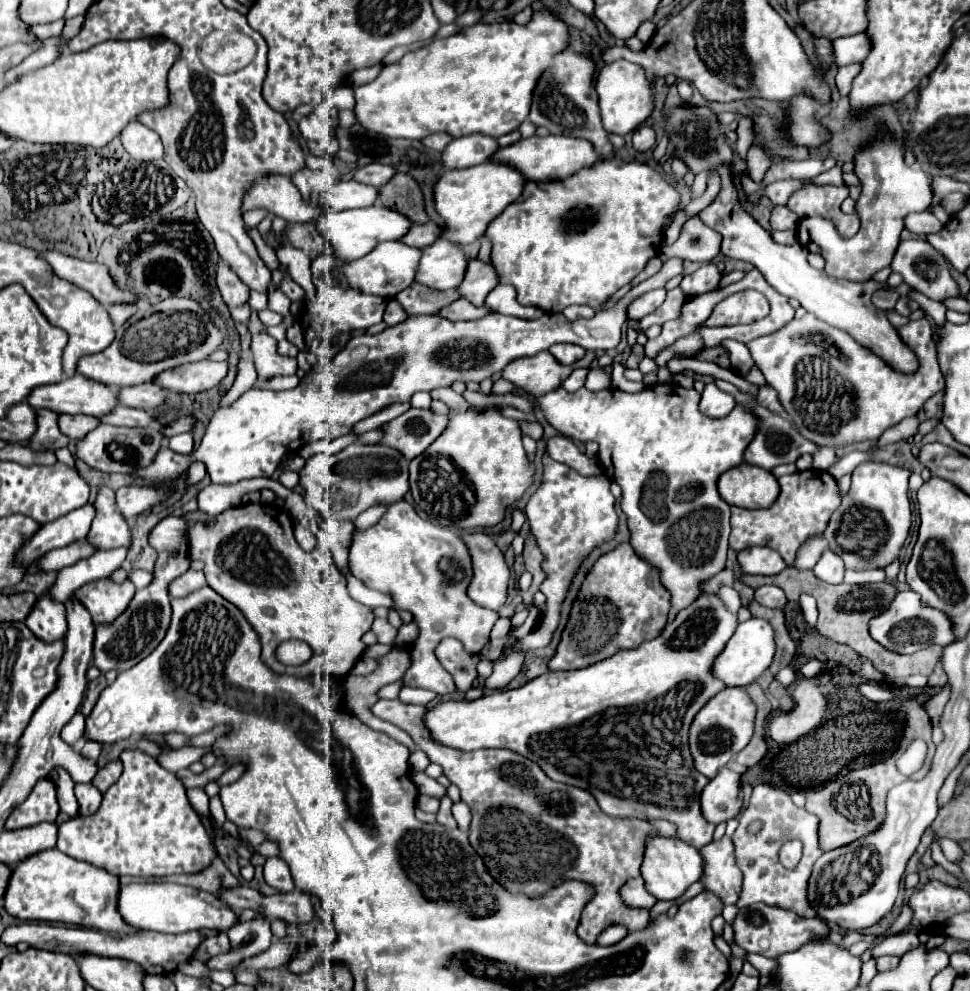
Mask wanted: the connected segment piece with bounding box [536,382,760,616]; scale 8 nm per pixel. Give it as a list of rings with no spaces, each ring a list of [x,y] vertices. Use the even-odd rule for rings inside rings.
[[[674,382],[656,384],[644,388],[644,392],[628,394],[618,388],[604,388],[590,392],[580,388],[566,392],[556,388],[536,398],[546,420],[564,436],[580,442],[596,442],[600,446],[598,458],[610,480],[622,488],[622,512],[628,516],[630,544],[638,556],[658,566],[662,584],[672,594],[670,616],[676,616],[682,608],[690,606],[700,596],[700,582],[718,574],[726,564],[728,534],[730,534],[730,506],[718,494],[718,476],[742,462],[742,454],[754,440],[760,416],[736,406],[726,418],[712,420],[698,410],[700,394],[686,390]]]

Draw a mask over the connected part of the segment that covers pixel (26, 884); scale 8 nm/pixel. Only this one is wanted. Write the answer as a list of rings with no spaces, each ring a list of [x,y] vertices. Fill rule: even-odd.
[[[58,848],[32,854],[32,858],[12,868],[8,888],[4,894],[4,908],[18,920],[44,920],[64,922],[86,928],[98,928],[104,932],[134,932],[132,926],[122,922],[116,910],[118,898],[118,876],[96,868],[88,862],[70,858]]]

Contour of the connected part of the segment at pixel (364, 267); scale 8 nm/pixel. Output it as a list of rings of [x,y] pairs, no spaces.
[[[398,240],[394,242],[380,242],[380,246],[376,246],[374,250],[370,250],[364,258],[346,262],[340,268],[340,278],[348,284],[348,288],[360,290],[364,294],[374,294],[374,296],[382,296],[382,298],[394,298],[394,294],[398,294],[400,290],[408,288],[414,282],[414,272],[420,260],[420,250],[418,248],[410,248]]]

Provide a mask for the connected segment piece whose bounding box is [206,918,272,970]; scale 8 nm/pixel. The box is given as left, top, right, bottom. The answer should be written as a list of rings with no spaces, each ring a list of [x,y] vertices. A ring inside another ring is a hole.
[[[252,918],[248,922],[232,926],[228,930],[230,938],[230,950],[224,954],[212,956],[206,966],[208,970],[232,970],[246,958],[258,956],[260,952],[268,950],[272,944],[272,932],[270,922],[266,918]]]

